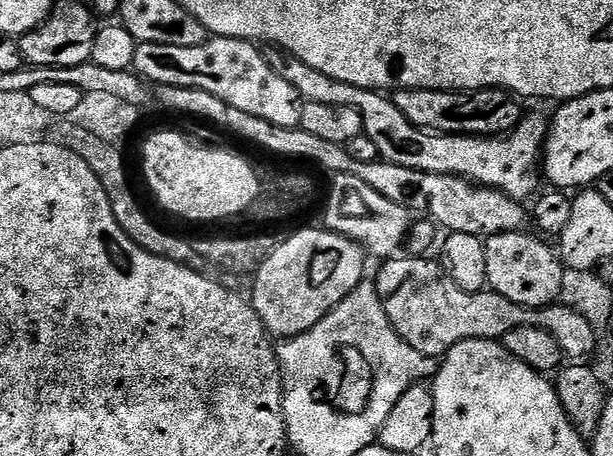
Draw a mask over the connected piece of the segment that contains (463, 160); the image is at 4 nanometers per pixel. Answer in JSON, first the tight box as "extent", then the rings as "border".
{"extent":[261,45,547,200],"border":[[[266,45],[261,48],[262,56],[272,65],[272,73],[280,73],[292,89],[305,102],[319,102],[320,105],[348,105],[356,109],[362,118],[362,130],[372,137],[379,156],[390,163],[404,165],[408,169],[427,171],[428,173],[444,173],[459,175],[472,183],[480,183],[483,187],[491,187],[511,195],[513,199],[525,200],[525,195],[534,187],[534,166],[539,166],[544,154],[547,120],[538,115],[527,114],[511,131],[505,135],[443,135],[431,133],[429,130],[413,127],[400,109],[396,109],[393,98],[377,91],[360,89],[356,85],[348,85],[344,81],[336,81],[328,77],[328,73],[320,73],[320,69],[312,69],[312,65],[304,65],[300,57],[288,53],[283,47]]]}

